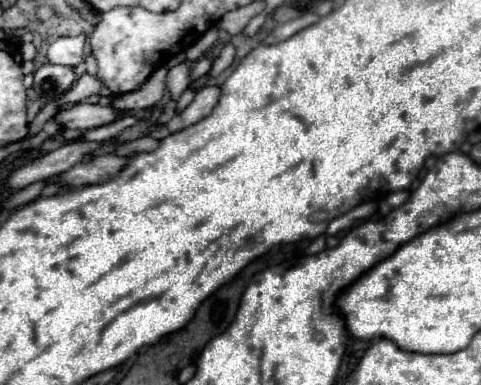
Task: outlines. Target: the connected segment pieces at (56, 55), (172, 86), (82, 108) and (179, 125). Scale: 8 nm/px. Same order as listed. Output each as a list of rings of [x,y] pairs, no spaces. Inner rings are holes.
[[[85,35],[79,37],[61,37],[51,43],[47,51],[47,59],[53,65],[69,65],[75,67],[85,59]]]
[[[179,63],[167,73],[167,89],[171,93],[171,99],[177,99],[189,85],[189,63]]]
[[[77,103],[73,107],[63,107],[59,109],[53,119],[63,125],[65,129],[95,129],[107,123],[115,121],[115,109],[111,107],[101,107],[101,105],[89,105],[89,103]]]
[[[201,87],[197,89],[195,93],[195,99],[189,103],[189,107],[185,107],[181,113],[177,113],[165,127],[175,133],[175,131],[181,131],[197,121],[201,121],[203,117],[207,117],[213,107],[217,105],[219,101],[219,87]]]

